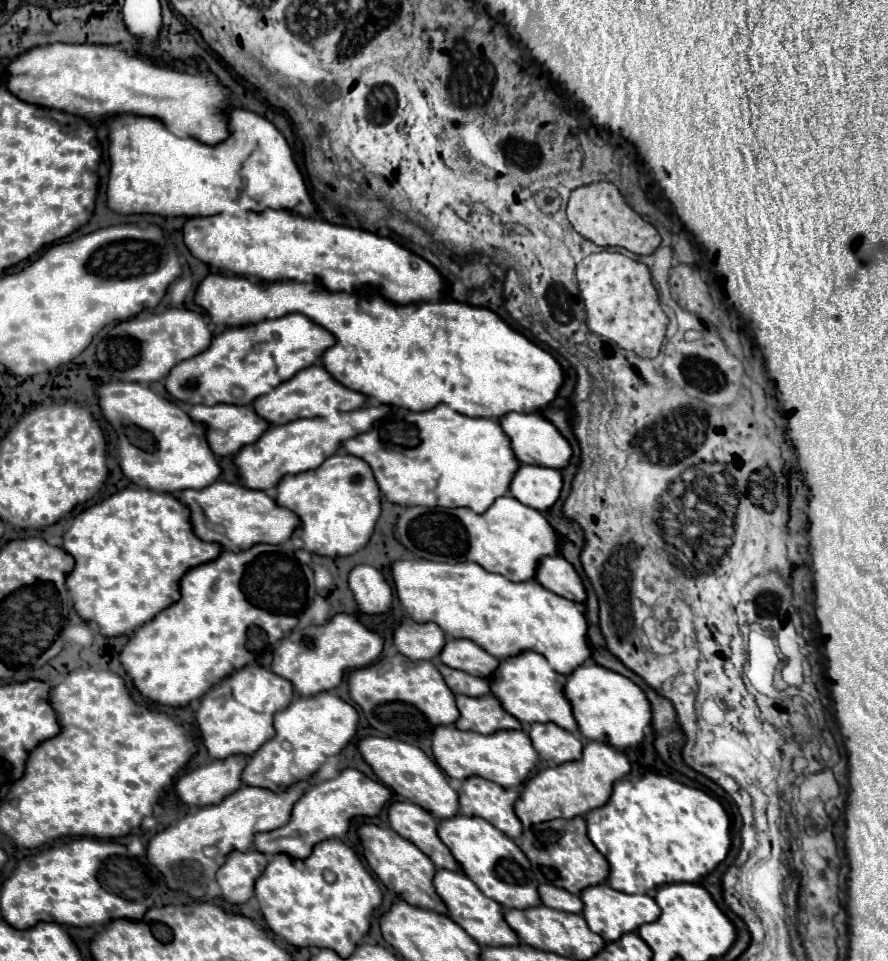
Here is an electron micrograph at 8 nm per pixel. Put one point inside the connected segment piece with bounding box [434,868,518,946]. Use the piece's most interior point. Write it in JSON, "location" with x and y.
{"location":[481,917]}

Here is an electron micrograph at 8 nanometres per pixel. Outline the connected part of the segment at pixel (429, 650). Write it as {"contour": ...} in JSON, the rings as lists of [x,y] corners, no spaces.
{"contour":[[[410,618],[400,620],[392,638],[396,650],[410,660],[432,660],[446,642],[444,632],[434,622],[420,624]]]}

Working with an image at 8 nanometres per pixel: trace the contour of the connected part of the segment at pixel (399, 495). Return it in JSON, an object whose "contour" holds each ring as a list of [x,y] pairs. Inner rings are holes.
{"contour":[[[446,404],[426,412],[392,408],[368,432],[344,440],[342,448],[368,462],[380,492],[394,504],[466,506],[476,514],[488,510],[498,496],[508,492],[508,478],[512,478],[512,470],[518,466],[510,440],[498,422],[458,414]]]}

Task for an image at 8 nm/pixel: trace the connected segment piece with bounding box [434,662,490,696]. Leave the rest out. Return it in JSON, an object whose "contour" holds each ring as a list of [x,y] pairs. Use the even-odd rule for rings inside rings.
{"contour":[[[434,662],[434,664],[436,664],[436,668],[440,670],[440,674],[444,676],[446,684],[450,686],[450,690],[454,694],[464,694],[464,696],[486,696],[486,694],[490,694],[488,680],[472,676],[472,674],[466,674],[462,670],[448,668],[442,662]]]}

